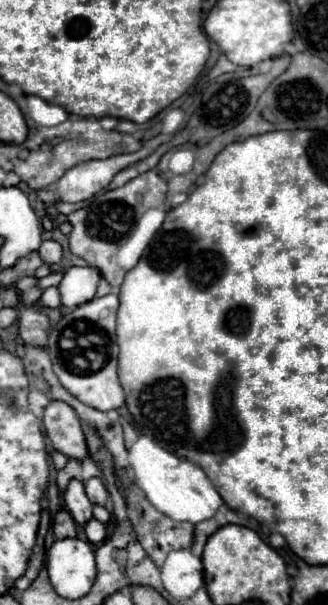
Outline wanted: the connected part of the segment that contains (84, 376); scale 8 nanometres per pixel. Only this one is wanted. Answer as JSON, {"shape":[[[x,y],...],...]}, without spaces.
{"shape":[[[116,294],[94,298],[78,306],[68,316],[64,316],[54,326],[48,340],[48,354],[52,360],[52,368],[58,380],[62,382],[62,386],[84,404],[102,412],[118,410],[126,402],[124,390],[116,374],[118,342],[116,342],[114,326],[116,326],[118,306],[120,306],[120,300]]]}

